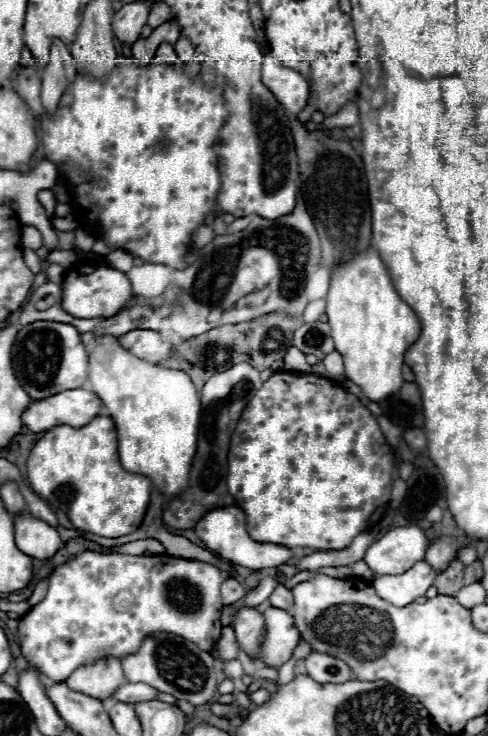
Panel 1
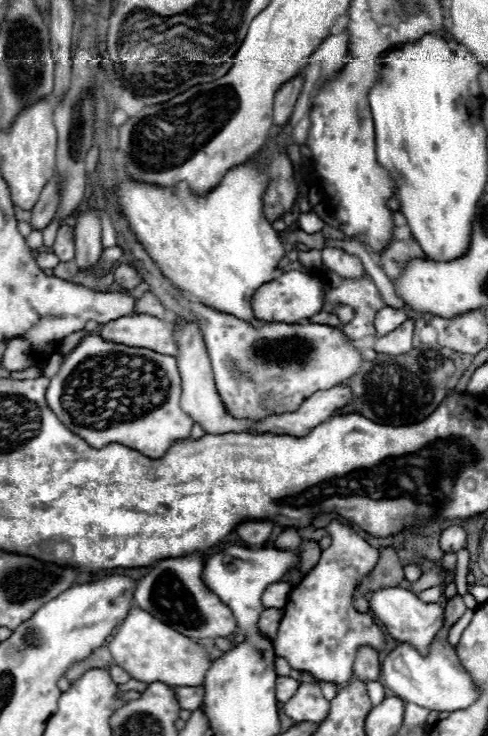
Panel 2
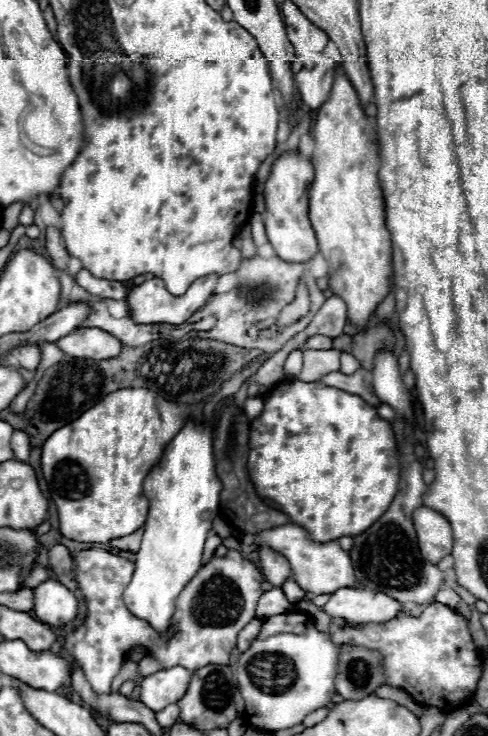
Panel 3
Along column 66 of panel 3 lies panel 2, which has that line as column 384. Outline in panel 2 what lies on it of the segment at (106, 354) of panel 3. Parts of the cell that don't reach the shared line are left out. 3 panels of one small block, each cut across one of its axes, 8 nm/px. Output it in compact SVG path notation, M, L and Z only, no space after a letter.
M406 320L396 330L388 332L386 336L376 336L374 350L378 354L398 356L412 350L412 336L414 336L414 320Z

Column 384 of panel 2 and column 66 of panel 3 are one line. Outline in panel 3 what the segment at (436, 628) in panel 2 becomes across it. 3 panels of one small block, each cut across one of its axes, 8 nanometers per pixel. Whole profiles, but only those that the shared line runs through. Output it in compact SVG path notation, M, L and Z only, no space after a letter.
M46 580L34 588L34 614L48 626L66 628L78 618L78 598L60 582Z

